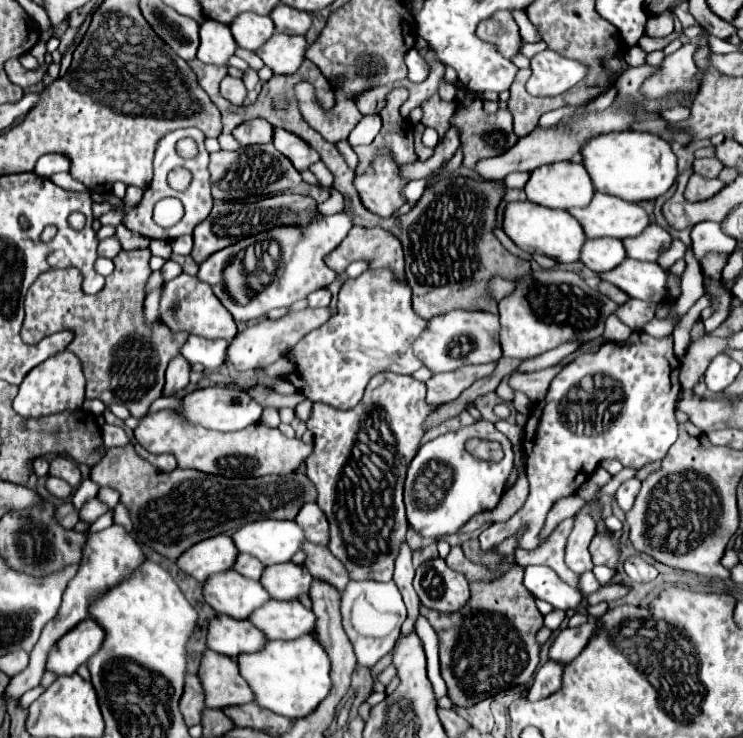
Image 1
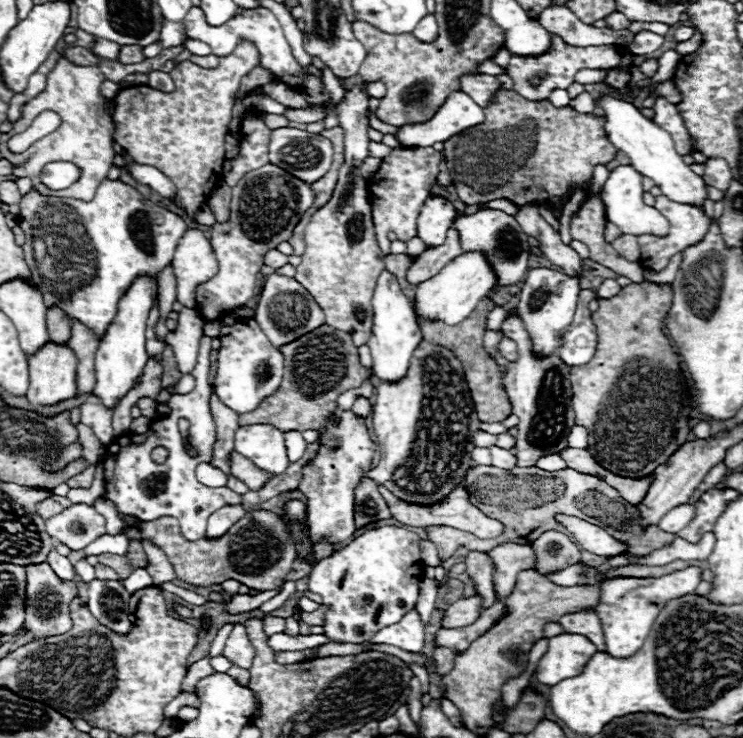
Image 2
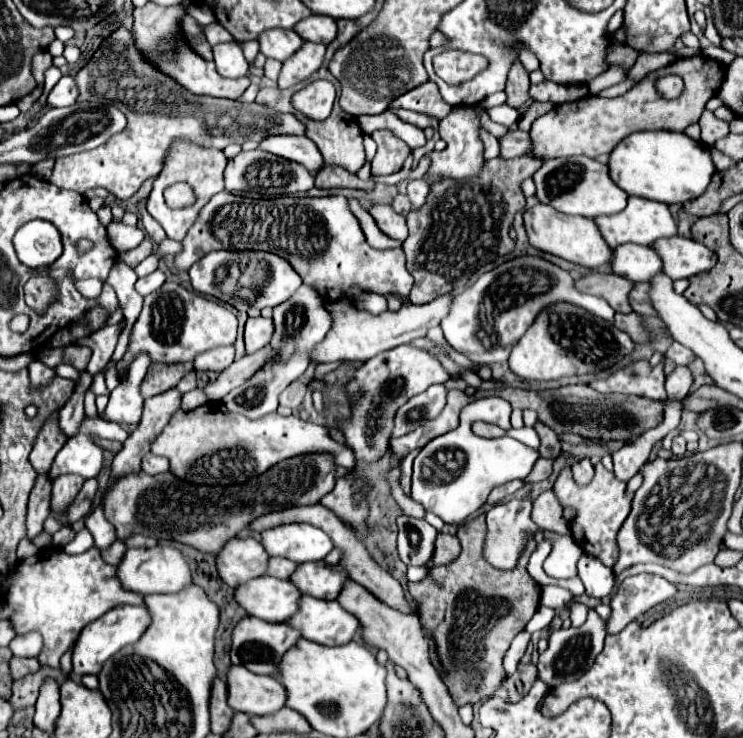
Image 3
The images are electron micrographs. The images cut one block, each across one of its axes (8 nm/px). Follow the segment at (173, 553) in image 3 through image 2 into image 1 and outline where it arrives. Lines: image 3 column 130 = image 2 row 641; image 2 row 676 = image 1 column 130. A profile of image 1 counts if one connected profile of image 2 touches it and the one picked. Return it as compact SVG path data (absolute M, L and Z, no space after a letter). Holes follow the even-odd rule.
M112 524L106 530L100 532L90 532L86 534L86 546L82 546L82 562L78 566L78 574L70 580L70 586L66 586L64 592L64 600L60 606L60 612L54 620L48 622L48 626L42 630L42 636L38 640L38 644L34 646L34 650L30 652L30 664L26 666L26 670L22 670L20 674L12 676L6 690L4 690L4 700L6 698L20 698L24 692L36 688L40 684L40 678L46 670L46 658L48 658L48 650L58 642L58 638L62 638L68 630L72 630L78 622L88 618L88 606L100 598L108 588L112 588L114 584L118 584L120 580L124 580L134 568L138 568L144 562L144 554L140 550L140 546L134 542L134 538L118 524Z

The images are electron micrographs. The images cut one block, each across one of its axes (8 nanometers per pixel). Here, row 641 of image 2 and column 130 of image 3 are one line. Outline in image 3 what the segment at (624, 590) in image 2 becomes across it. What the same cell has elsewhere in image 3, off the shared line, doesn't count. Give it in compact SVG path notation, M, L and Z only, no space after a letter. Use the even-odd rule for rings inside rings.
M144 604L142 606L116 606L108 610L102 618L90 622L90 626L82 630L78 642L74 644L74 652L72 652L74 672L80 676L98 674L110 656L120 652L124 646L136 644L142 638L142 634L148 630L148 626L150 626L150 612Z

